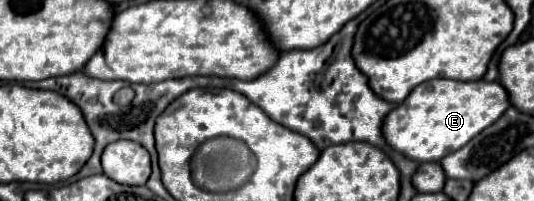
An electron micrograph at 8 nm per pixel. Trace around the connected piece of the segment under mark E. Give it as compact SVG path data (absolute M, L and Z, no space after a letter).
M431 79L429 83L415 87L411 95L385 117L383 133L389 145L409 159L441 161L495 123L509 107L509 95L499 81Z

